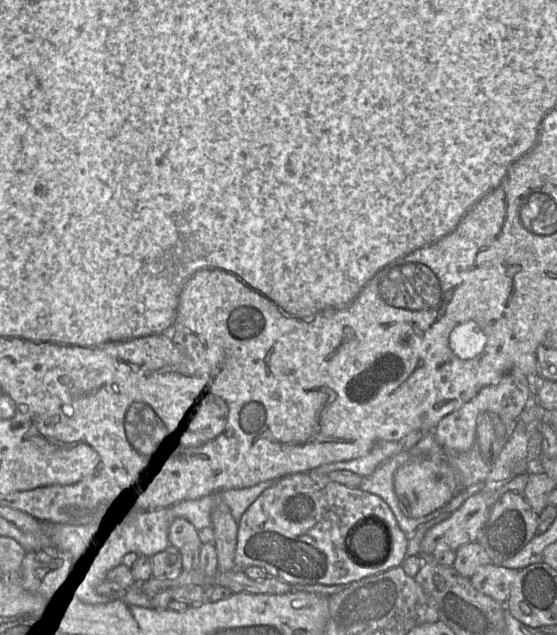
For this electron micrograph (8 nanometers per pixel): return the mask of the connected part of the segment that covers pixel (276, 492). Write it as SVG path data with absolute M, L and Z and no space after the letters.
M306 471L278 479L245 511L238 522L236 567L243 571L258 566L291 586L349 585L400 567L407 557L408 541L409 535L401 530L390 507L379 496L333 482L328 474Z

